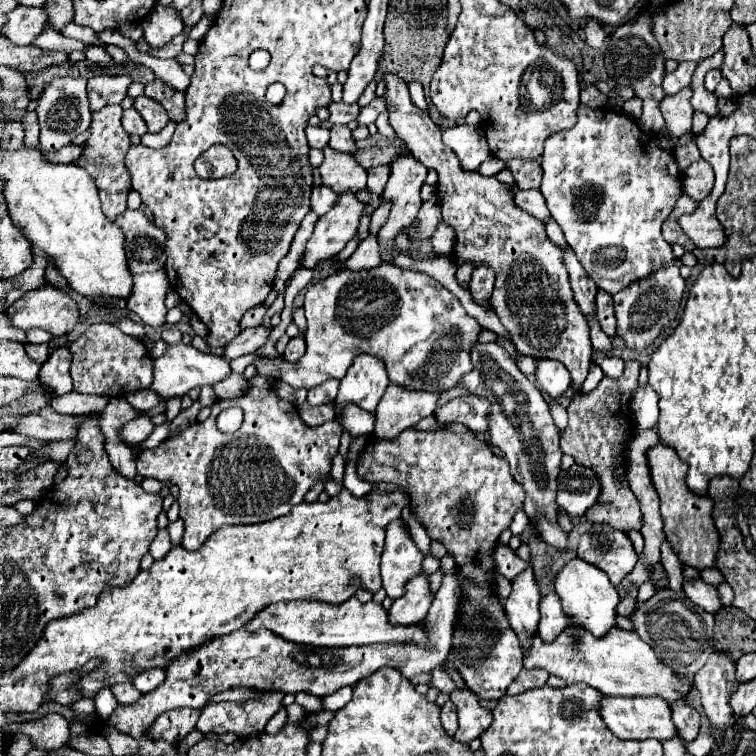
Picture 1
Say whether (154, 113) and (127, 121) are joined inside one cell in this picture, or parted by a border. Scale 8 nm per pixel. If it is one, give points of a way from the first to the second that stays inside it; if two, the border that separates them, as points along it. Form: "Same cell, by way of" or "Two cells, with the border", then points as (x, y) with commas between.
Two cells, with the border (134, 107), (140, 113), (140, 116), (142, 116), (142, 118), (145, 120), (145, 123), (148, 125), (148, 133)

